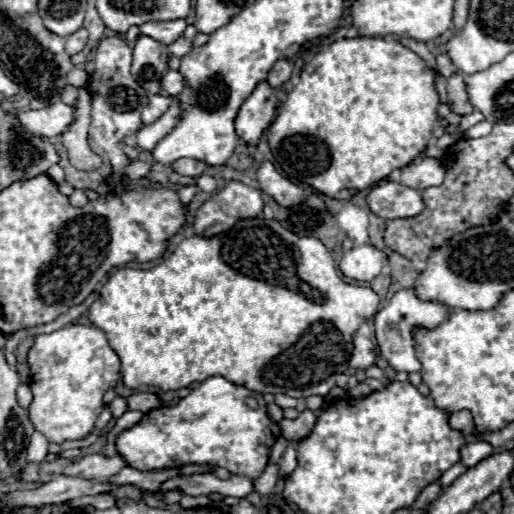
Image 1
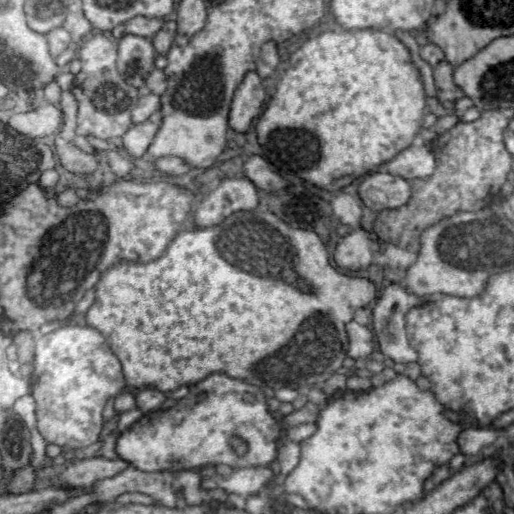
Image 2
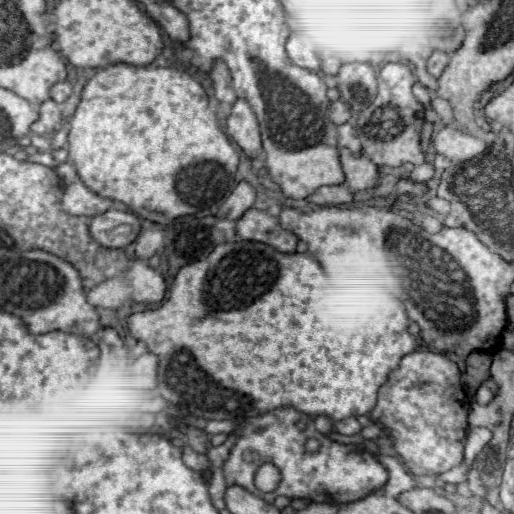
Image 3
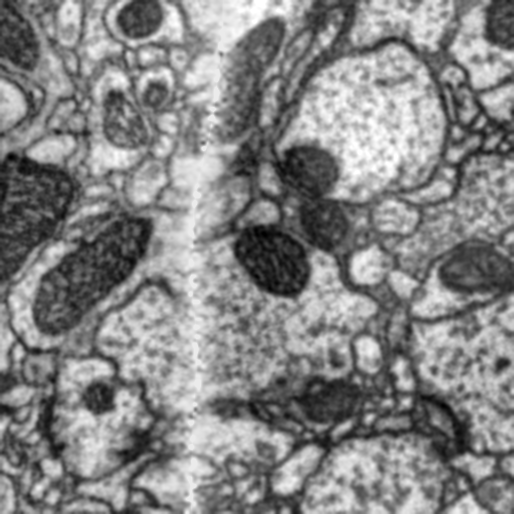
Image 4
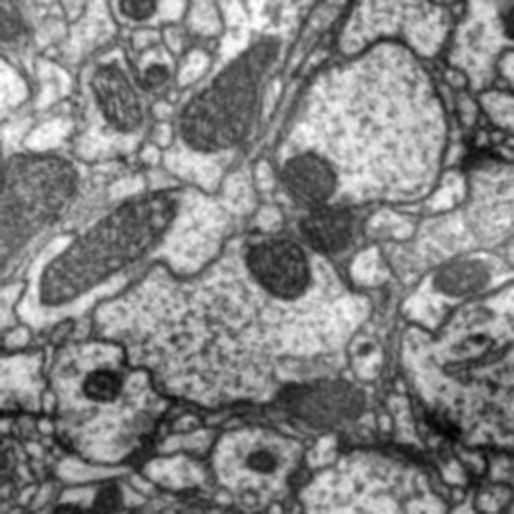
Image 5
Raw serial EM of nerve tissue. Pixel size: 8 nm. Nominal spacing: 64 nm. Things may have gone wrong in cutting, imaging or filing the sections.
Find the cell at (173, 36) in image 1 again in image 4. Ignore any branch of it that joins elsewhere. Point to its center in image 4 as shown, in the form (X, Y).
(150, 56)

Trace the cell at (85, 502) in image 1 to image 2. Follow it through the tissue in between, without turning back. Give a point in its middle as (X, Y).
(124, 499)

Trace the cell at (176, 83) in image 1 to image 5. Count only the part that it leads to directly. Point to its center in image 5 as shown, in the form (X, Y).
(161, 110)

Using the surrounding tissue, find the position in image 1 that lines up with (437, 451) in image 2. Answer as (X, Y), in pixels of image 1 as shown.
(434, 461)

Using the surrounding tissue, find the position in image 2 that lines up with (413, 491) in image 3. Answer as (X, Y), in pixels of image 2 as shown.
(91, 463)

